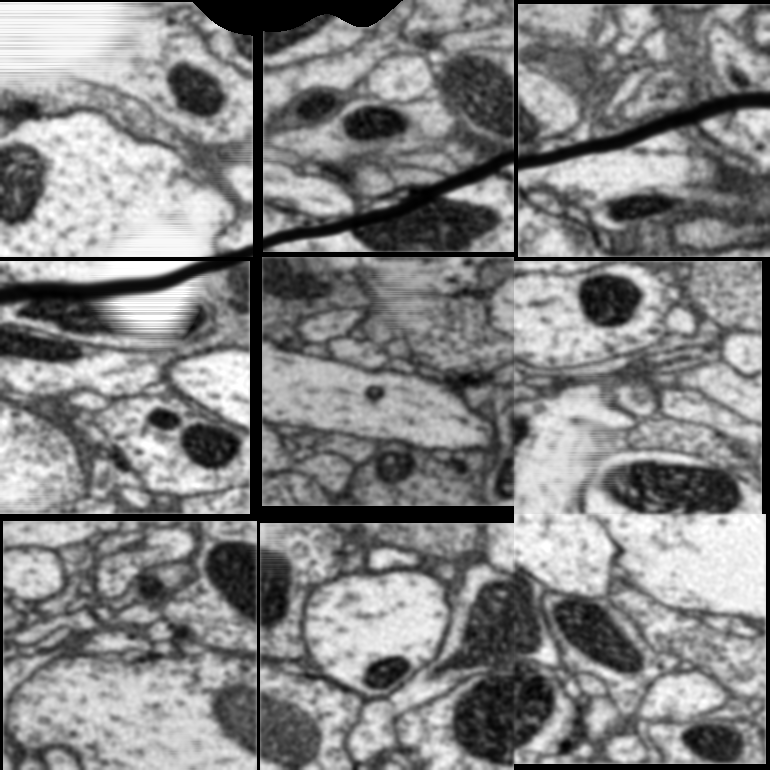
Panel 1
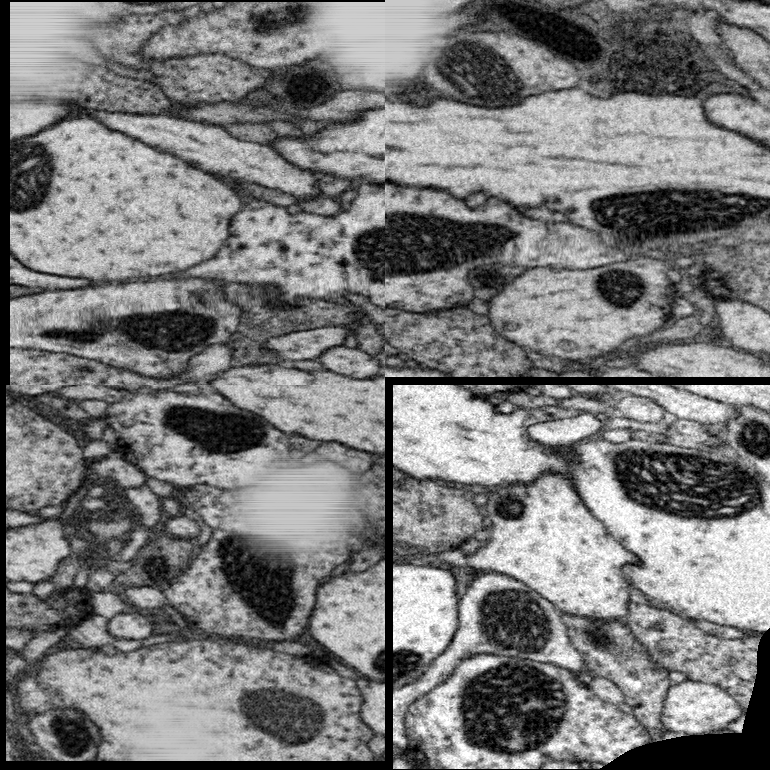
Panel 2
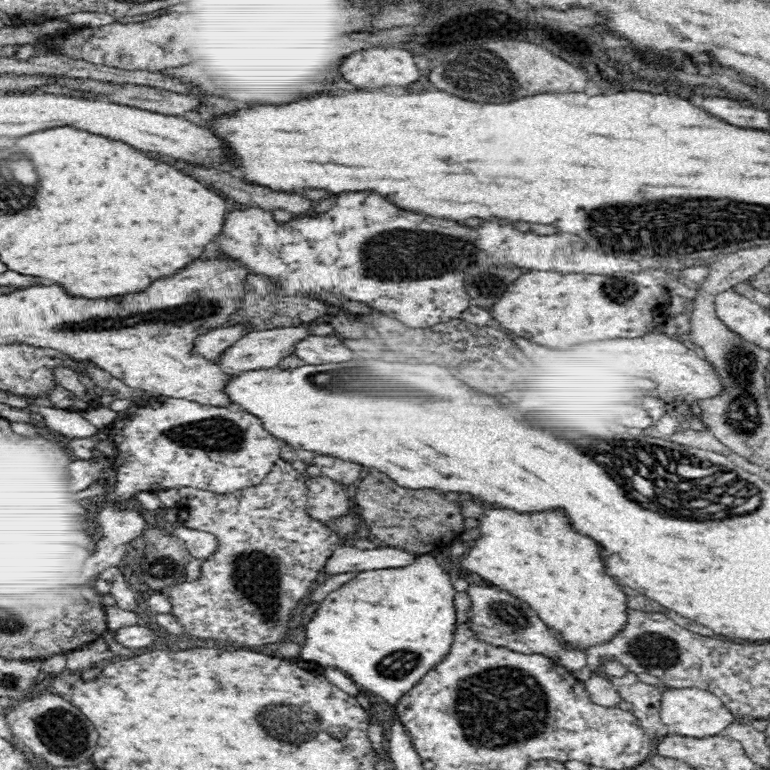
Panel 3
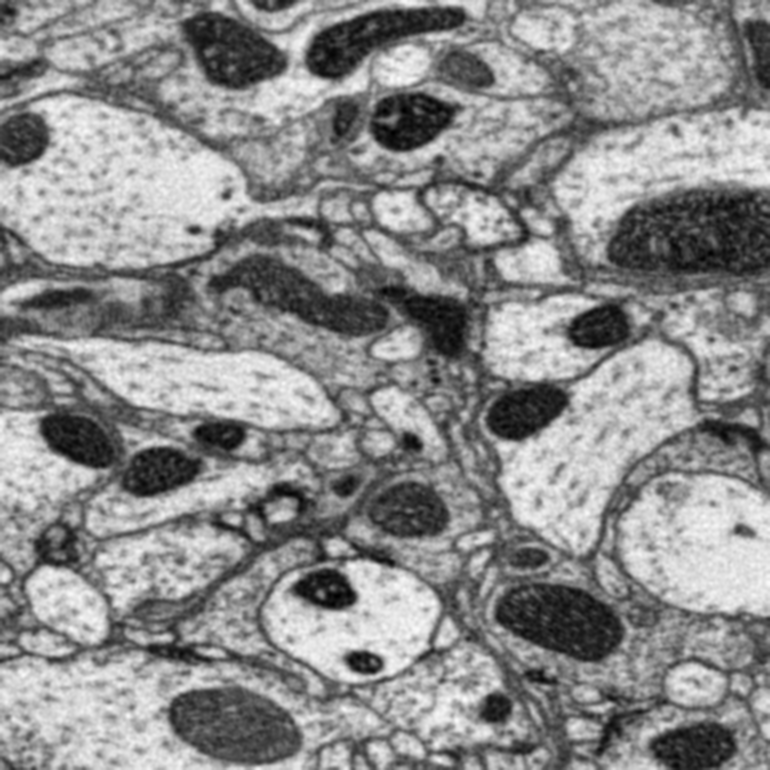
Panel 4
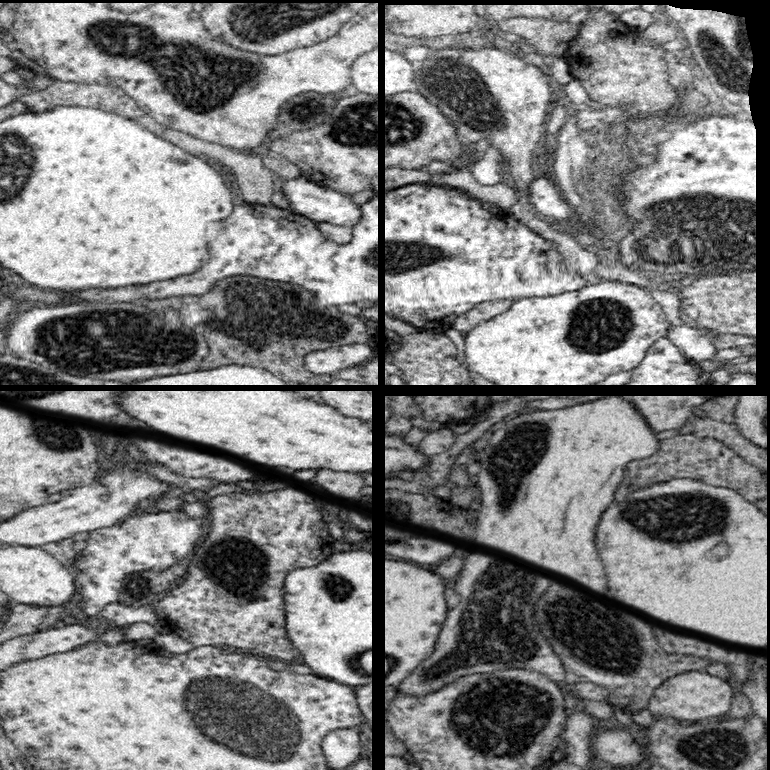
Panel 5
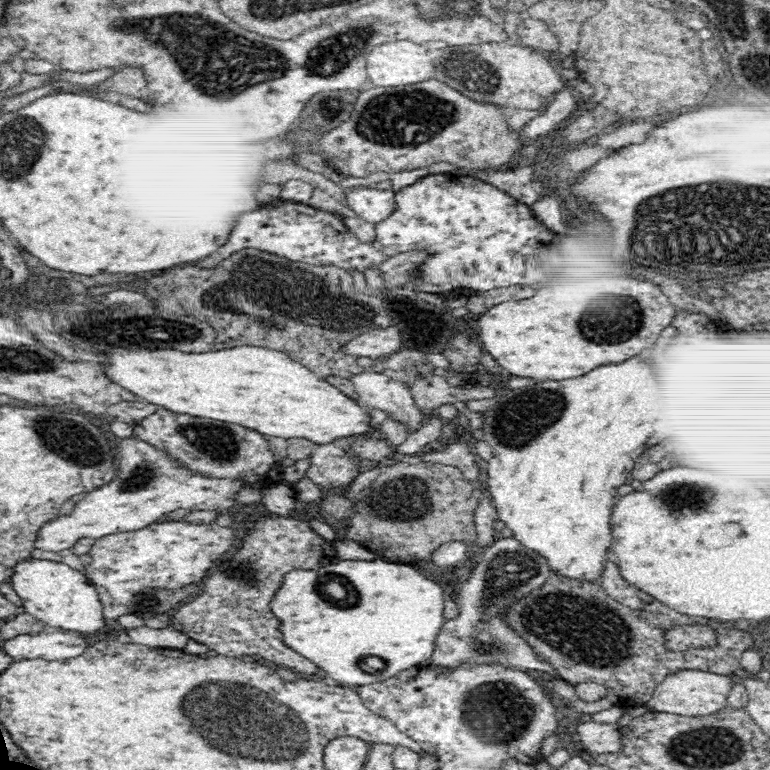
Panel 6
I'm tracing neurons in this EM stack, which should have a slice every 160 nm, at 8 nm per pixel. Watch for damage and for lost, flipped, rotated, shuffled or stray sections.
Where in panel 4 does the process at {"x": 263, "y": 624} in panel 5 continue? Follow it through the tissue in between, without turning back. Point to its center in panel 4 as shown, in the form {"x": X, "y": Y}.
{"x": 229, "y": 618}

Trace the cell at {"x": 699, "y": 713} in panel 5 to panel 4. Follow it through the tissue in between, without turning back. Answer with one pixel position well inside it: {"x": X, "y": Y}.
{"x": 692, "y": 684}

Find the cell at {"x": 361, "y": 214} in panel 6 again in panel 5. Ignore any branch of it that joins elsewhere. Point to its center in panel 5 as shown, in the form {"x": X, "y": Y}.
{"x": 319, "y": 204}

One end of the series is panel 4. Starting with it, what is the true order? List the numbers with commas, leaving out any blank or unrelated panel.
4, 6, 5, 1, 2, 3

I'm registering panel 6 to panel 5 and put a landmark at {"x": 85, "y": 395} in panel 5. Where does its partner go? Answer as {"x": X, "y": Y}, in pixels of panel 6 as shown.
{"x": 104, "y": 371}

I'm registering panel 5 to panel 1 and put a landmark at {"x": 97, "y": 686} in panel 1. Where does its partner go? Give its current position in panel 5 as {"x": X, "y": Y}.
{"x": 84, "y": 682}

